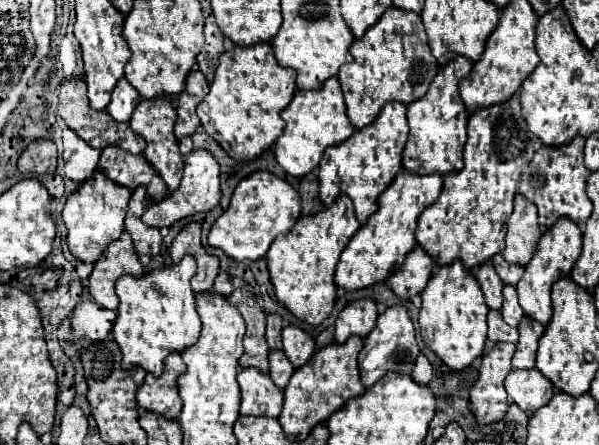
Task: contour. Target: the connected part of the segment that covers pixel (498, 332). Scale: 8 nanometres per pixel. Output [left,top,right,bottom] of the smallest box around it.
[487,309,519,343]

